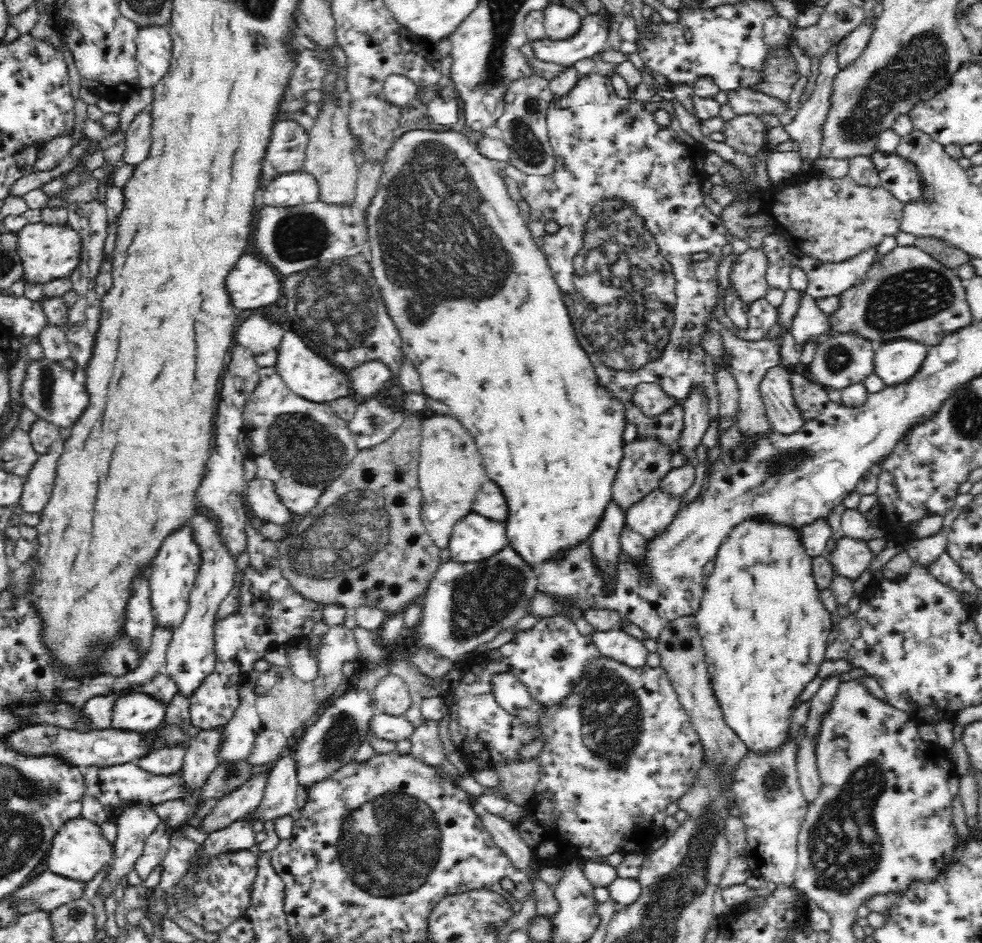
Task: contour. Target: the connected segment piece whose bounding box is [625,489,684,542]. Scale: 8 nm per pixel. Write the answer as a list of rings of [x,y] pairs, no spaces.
[[[660,489],[654,490],[650,495],[643,497],[625,512],[625,523],[638,534],[644,536],[646,541],[650,541],[657,535],[663,534],[667,527],[676,517],[676,512],[682,508],[682,502],[679,498],[671,498],[666,492]]]

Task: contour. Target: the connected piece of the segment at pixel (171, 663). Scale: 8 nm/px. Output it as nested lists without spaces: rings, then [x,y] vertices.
[[[204,513],[194,514],[189,524],[194,529],[196,543],[200,544],[202,562],[194,588],[189,595],[188,611],[180,626],[173,630],[163,669],[166,675],[174,679],[178,693],[186,696],[188,701],[216,667],[215,624],[218,610],[224,598],[227,598],[230,590],[234,588],[233,578],[236,574],[236,560],[228,554],[228,549],[224,548],[225,545],[217,534],[216,524],[209,522],[209,518]]]

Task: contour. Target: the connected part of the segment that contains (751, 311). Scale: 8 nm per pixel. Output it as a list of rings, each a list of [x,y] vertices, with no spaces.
[[[760,299],[749,303],[747,317],[748,326],[745,329],[737,327],[727,329],[743,340],[764,340],[779,319],[779,308],[768,303],[766,299]]]

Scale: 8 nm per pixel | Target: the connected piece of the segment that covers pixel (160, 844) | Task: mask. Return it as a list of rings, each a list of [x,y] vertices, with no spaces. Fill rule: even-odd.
[[[160,820],[154,832],[145,840],[143,855],[135,862],[139,878],[145,881],[152,870],[163,864],[163,858],[169,848],[174,830],[165,820]]]

